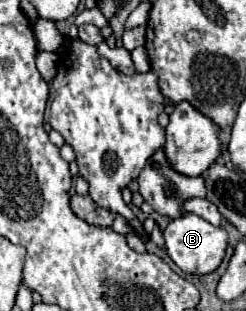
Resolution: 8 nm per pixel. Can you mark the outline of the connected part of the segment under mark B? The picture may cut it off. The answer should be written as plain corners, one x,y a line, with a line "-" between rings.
185,213
179,219
173,219
163,231
165,249
173,263
187,275
207,275
215,271
227,249
227,231
223,227
215,227
203,217
195,213

